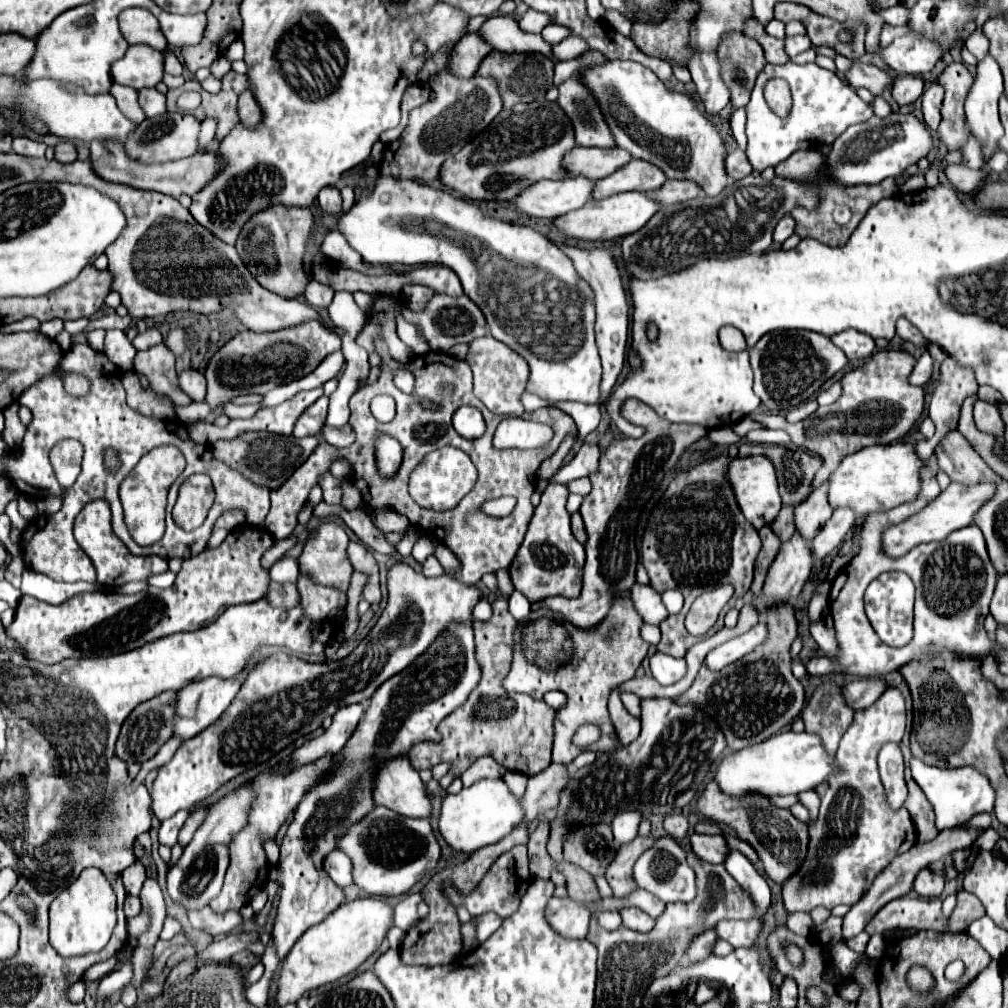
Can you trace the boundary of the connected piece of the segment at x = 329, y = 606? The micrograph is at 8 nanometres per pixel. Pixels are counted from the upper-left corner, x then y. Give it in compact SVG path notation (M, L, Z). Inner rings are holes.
M306 575L298 577L298 591L300 591L300 605L306 617L314 623L326 621L328 613L336 607L346 607L346 593L334 587L314 585Z

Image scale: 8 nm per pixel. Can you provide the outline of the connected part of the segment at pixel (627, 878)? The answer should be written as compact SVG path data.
M636 837L634 841L618 847L618 853L610 863L610 869L606 869L606 875L604 875L616 897L626 897L626 893L632 893L636 889L632 879L632 867L640 857L640 853L648 849L652 843L654 843L652 839Z

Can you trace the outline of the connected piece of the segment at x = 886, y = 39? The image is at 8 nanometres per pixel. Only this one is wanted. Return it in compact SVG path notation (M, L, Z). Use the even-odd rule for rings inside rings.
M884 25L882 35L880 35L880 45L890 45L896 37L902 37L902 33L906 33L906 27L892 27L892 25Z

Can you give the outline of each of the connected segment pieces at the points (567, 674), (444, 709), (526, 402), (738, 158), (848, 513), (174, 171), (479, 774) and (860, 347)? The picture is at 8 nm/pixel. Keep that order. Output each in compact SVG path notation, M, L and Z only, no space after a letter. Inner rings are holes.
M622 595L622 597L614 597L614 605L610 607L606 621L598 623L590 633L586 633L586 629L566 626L566 631L570 633L570 637L576 645L576 653L570 659L570 663L556 673L546 675L546 673L534 669L524 659L518 645L514 647L512 667L508 673L508 675L512 675L512 691L522 691L522 693L524 691L548 691L548 687L554 687L568 695L566 707L562 707L556 713L556 725L554 725L556 735L554 735L554 749L552 749L554 763L572 763L574 761L576 745L572 743L572 735L576 733L576 725L592 723L592 725L600 727L600 739L586 747L590 751L612 751L618 745L612 721L608 717L608 695L614 687L618 687L620 683L626 683L628 679L634 677L636 669L640 667L640 663L644 661L644 657L648 653L648 643L642 641L642 637L640 637L640 627L642 627L642 617L636 613L630 597ZM528 675L538 675L536 677L538 681L528 685Z
M454 621L414 665L408 665L398 677L390 677L386 685L378 687L356 733L340 751L332 775L312 787L298 805L280 847L280 863L270 871L270 879L276 879L282 889L272 931L272 941L280 957L286 957L306 929L324 921L344 903L342 889L324 873L322 861L326 853L336 849L336 835L344 833L352 823L374 809L372 783L378 765L392 755L408 753L418 741L434 739L438 723L468 699L470 689L474 689L478 681L480 667L474 655L472 621Z
M524 393L522 395L522 405L524 405L524 409L526 411L536 411L536 409L540 409L540 407L546 407L546 405L554 405L554 403L548 403L548 401L542 401L542 399L538 399L536 395L532 395L532 393Z
M740 149L728 153L728 155L726 155L726 173L728 173L728 177L732 177L734 181L740 181L740 179L744 179L746 175L750 175L750 173L752 173L752 165L750 165L746 153L742 153Z
M836 509L834 515L826 521L826 525L820 529L820 533L810 541L814 559L824 559L832 551L836 551L854 525L856 515L852 509Z
M92 141L90 145L90 161L94 165L94 171L112 183L124 183L136 189L146 189L146 191L158 191L170 197L180 197L180 195L194 195L198 193L206 183L214 179L214 175L220 169L220 159L216 151L204 151L196 153L194 157L178 159L172 163L160 163L160 165L144 165L138 161L132 161L124 147L118 145L118 141Z
M483 756L480 759L476 759L466 771L470 773L470 779L464 779L466 775L462 773L460 779L462 779L464 785L472 785L472 783L476 783L478 779L484 779L484 777L502 777L504 775L504 769L490 756Z
M846 329L830 337L830 341L840 347L848 359L866 359L874 353L874 339L862 331Z

